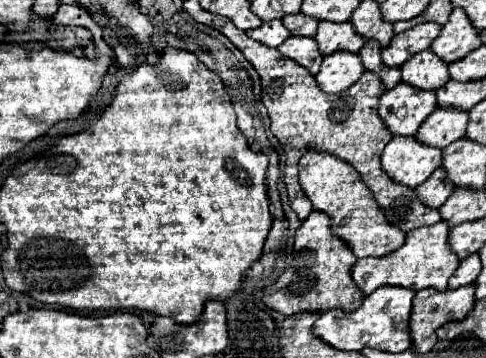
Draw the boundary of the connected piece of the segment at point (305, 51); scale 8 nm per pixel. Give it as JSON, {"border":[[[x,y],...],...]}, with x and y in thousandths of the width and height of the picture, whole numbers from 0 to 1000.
{"border":[[[597,101],[584,123],[576,123],[576,151],[605,168],[609,179],[626,184],[642,212],[658,196],[663,156],[654,145],[654,123],[646,106],[621,106],[621,101]]]}

